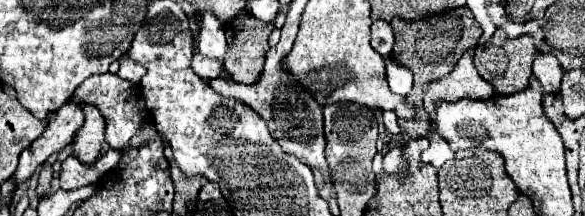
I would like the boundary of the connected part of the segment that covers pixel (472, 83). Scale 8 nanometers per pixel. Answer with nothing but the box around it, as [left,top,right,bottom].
[424,50,494,114]

